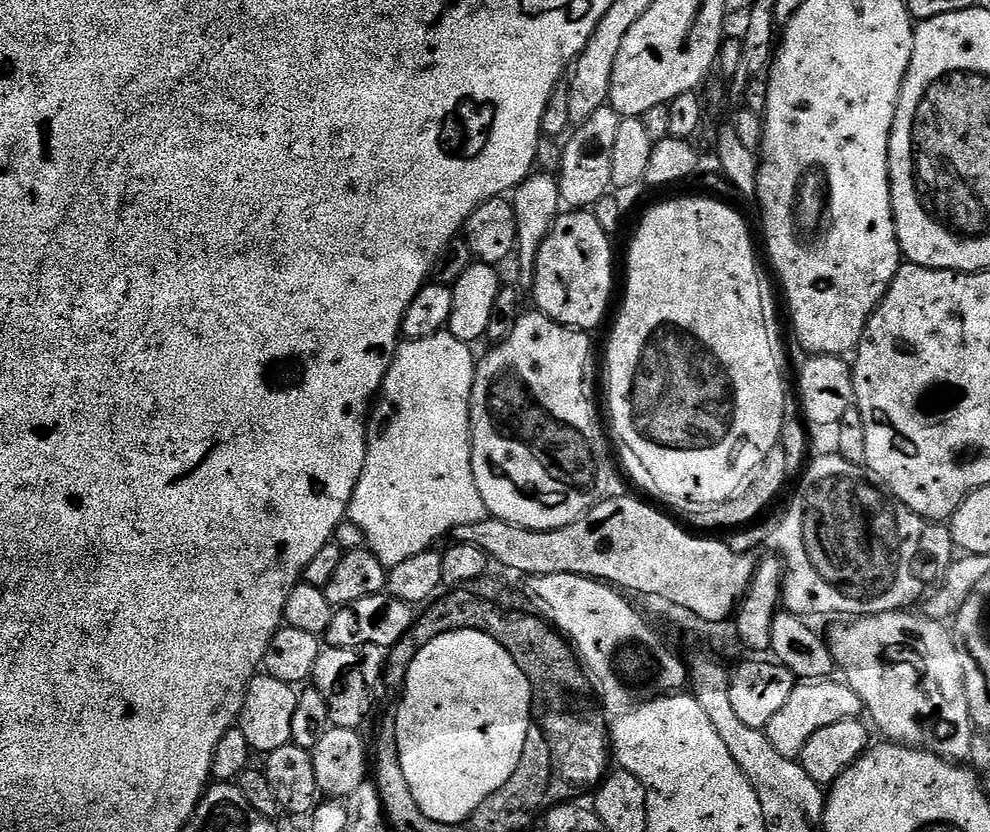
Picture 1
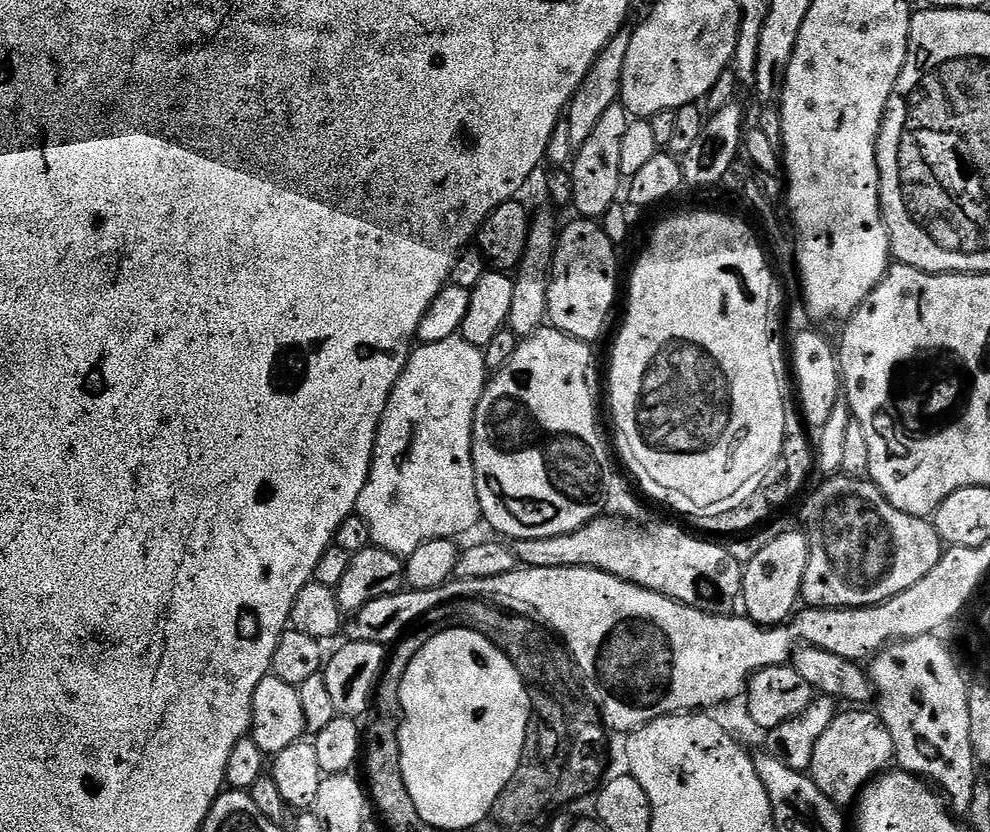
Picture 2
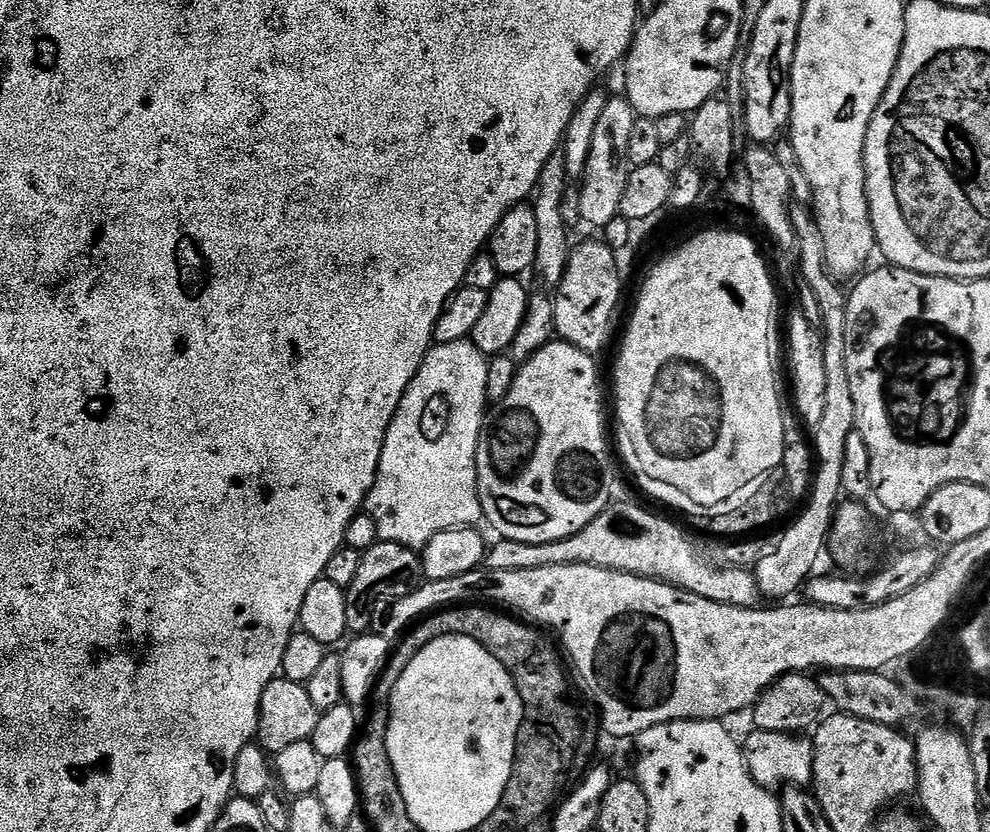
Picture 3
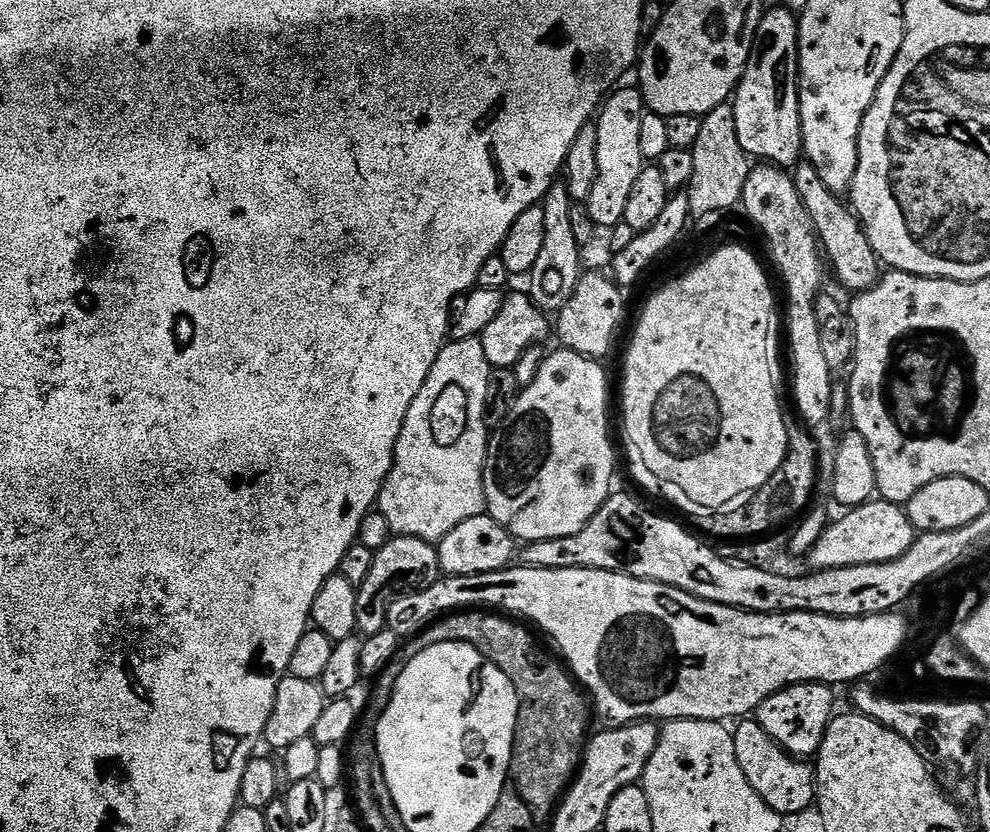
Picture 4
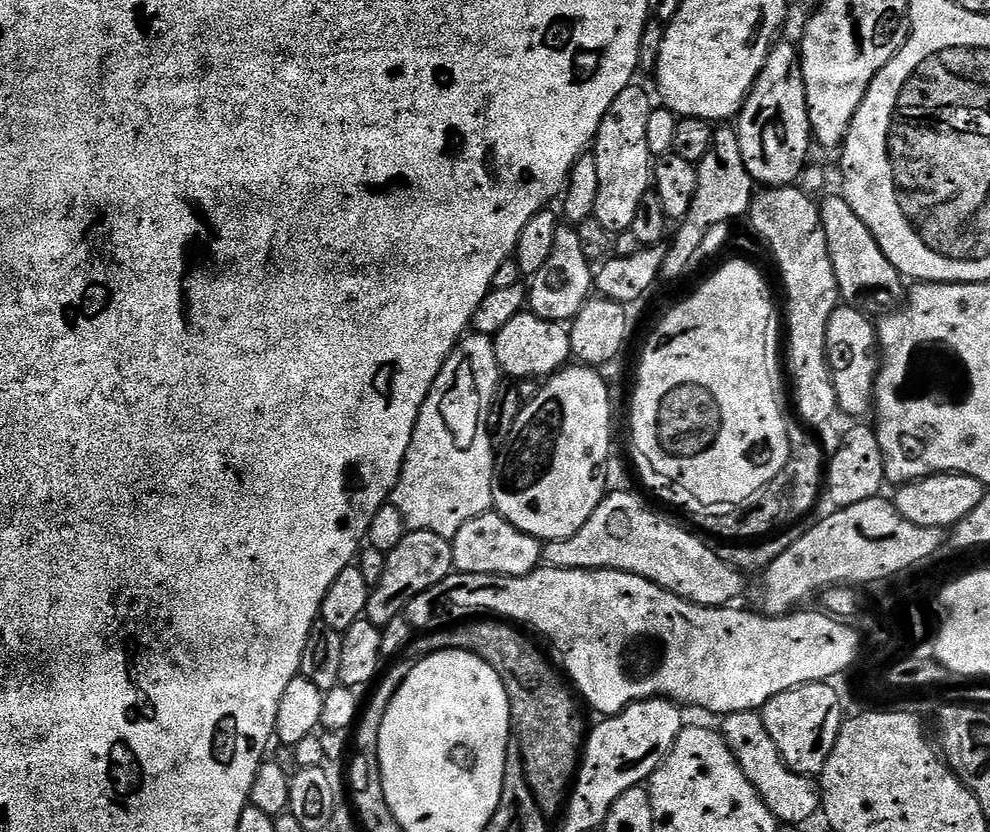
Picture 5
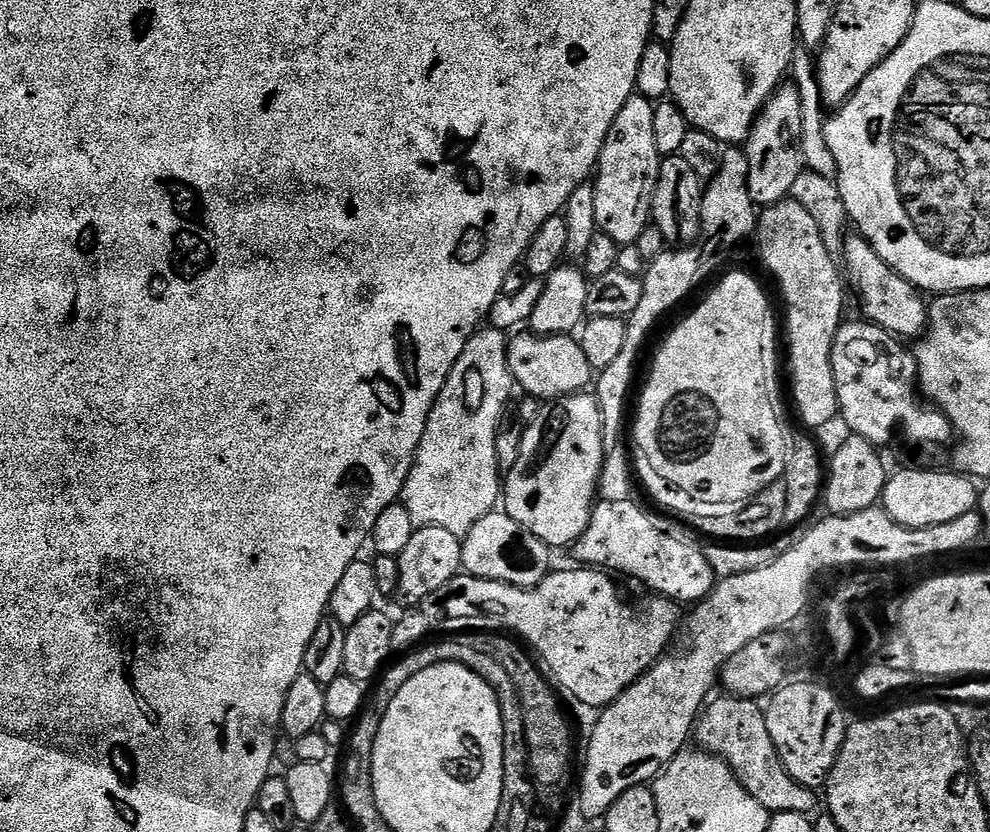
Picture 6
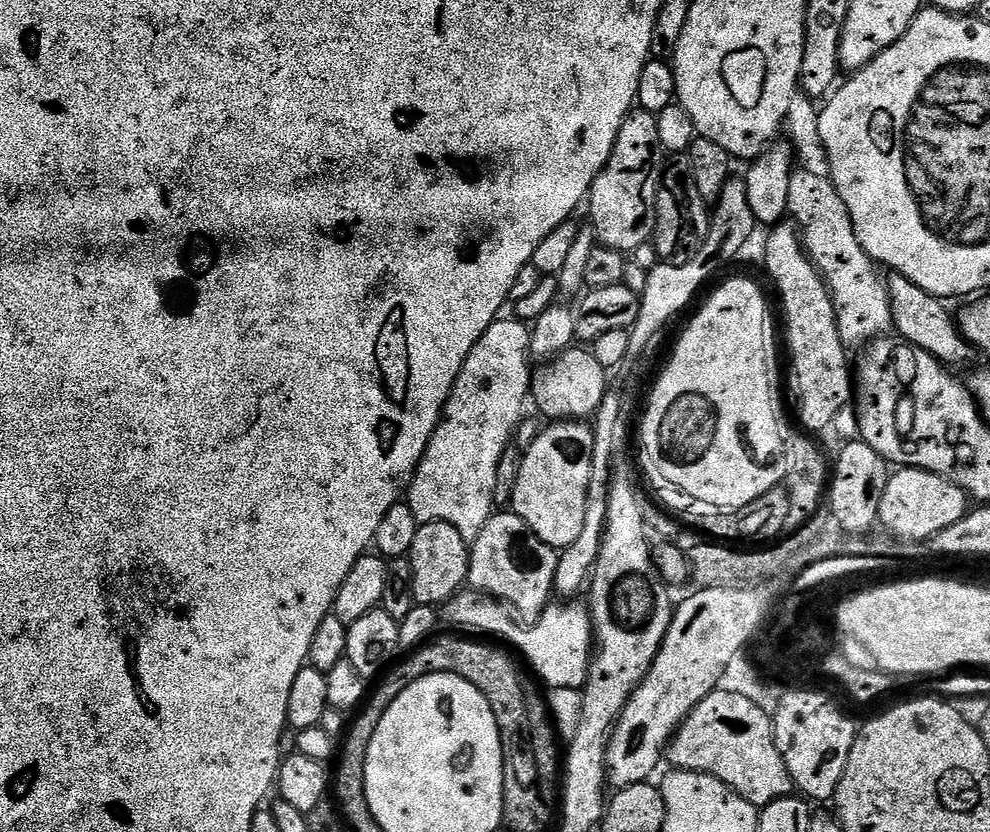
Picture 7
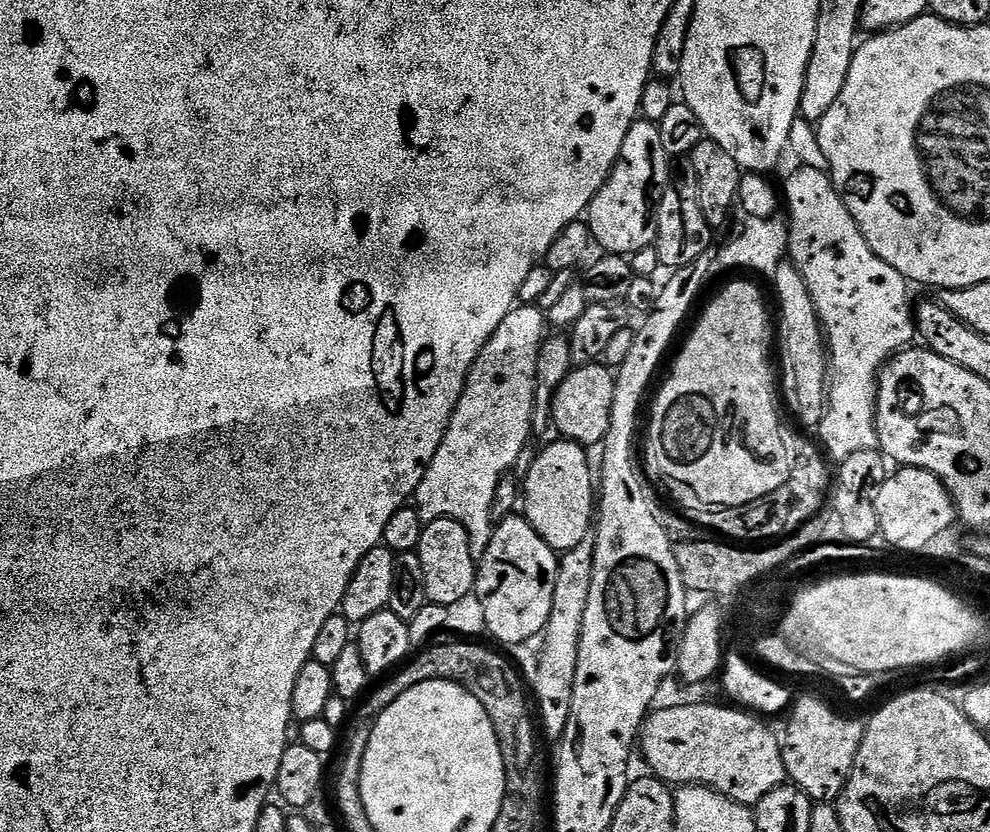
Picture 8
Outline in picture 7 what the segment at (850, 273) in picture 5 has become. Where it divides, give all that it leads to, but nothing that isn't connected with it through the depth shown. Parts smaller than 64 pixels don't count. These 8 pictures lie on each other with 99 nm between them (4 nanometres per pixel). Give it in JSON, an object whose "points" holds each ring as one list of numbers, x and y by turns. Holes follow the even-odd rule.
{"points":[[892,274,889,277,886,280,888,306,892,309,892,326,899,339,926,350,926,354,945,366,964,364,974,356,972,345,960,335,959,323,954,319,953,313,951,316,944,309,945,301,941,297,931,296,926,290,922,290,922,286,910,282,910,278,905,276]]}

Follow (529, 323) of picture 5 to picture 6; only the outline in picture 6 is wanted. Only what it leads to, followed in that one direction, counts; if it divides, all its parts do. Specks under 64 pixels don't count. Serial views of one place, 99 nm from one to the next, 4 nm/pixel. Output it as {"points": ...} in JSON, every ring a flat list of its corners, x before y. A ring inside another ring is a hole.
{"points":[[513,335,508,342,508,365,515,387,535,400,547,402,583,392,593,383,594,370,586,362,579,339,567,336]]}

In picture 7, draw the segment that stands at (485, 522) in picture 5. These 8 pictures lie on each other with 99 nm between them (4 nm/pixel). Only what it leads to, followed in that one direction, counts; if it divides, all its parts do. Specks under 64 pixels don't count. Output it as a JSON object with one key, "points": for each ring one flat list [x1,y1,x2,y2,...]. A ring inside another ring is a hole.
{"points":[[500,510,488,519,482,534,471,541,468,584,477,592,485,592,509,605,516,604,517,613,536,618,548,607,553,595,557,555,557,549,535,536,522,517,511,510]]}

